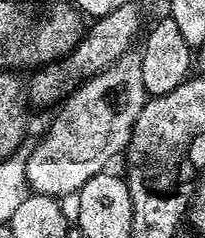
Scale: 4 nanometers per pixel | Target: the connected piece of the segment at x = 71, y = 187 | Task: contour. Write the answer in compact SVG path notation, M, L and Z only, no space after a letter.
M128 52L121 55L120 58L115 61L109 68L105 68L99 74L93 75L92 78L86 79L78 83L77 88L72 89L71 93L63 99L61 103L61 109L59 115L51 122L51 127L47 130L47 135L43 138L43 143L36 148L35 151L30 151L30 154L27 157L27 181L32 187L37 188L38 193L40 194L49 194L52 196L60 196L59 194L71 194L74 195L79 189L82 188L85 183L91 179L93 176L104 173L105 166L103 166L103 158L107 162L111 162L115 157L122 155L127 149L129 140L131 139L131 130L135 126L135 121L137 116L141 116L143 111L143 105L149 100L149 95L147 89L145 88L145 80L141 80L141 60L139 59L139 54L135 52Z

